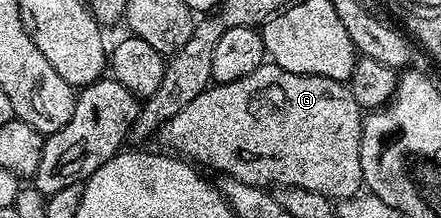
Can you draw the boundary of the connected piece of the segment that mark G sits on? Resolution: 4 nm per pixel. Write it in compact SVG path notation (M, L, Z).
M265 62L253 70L253 74L237 82L212 83L207 91L197 94L189 106L173 114L173 118L169 118L159 129L157 136L180 157L199 166L208 164L216 168L216 173L232 176L254 188L267 190L272 185L301 187L338 202L360 195L364 187L359 153L363 118L359 103L344 81L293 74L281 66Z

